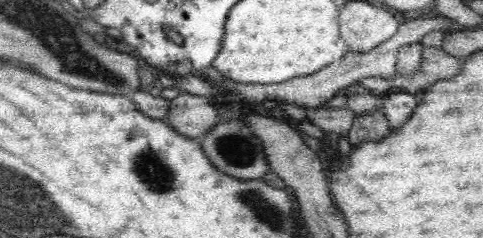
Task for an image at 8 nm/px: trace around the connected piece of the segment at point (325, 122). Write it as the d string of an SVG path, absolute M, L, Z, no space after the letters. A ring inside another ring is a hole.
M322 106L319 107L306 107L304 108L306 112L306 121L313 123L314 125L320 127L324 132L336 133L336 135L347 136L352 127L352 123L355 119L355 113L348 109L347 107L331 107L329 109Z

